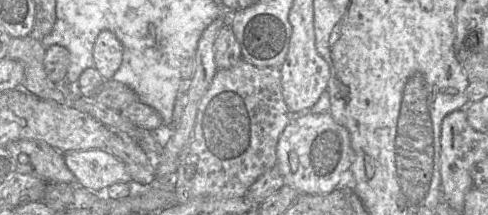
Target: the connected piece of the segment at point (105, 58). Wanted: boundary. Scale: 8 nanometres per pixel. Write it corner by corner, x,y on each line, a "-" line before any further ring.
103,30
95,40
93,58
95,69
104,80
110,80
121,66
123,46
112,32

